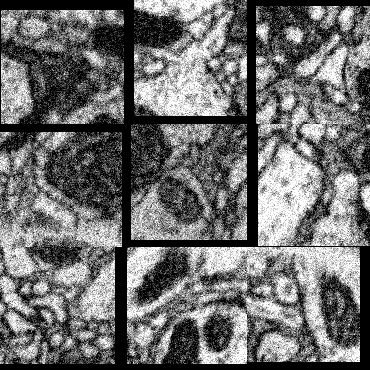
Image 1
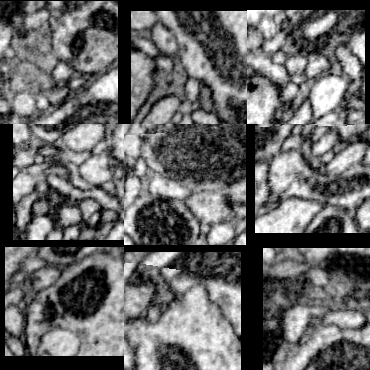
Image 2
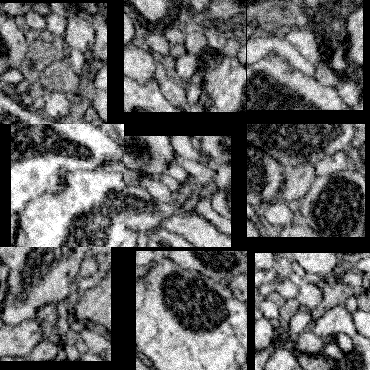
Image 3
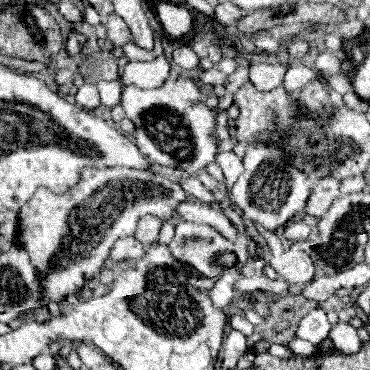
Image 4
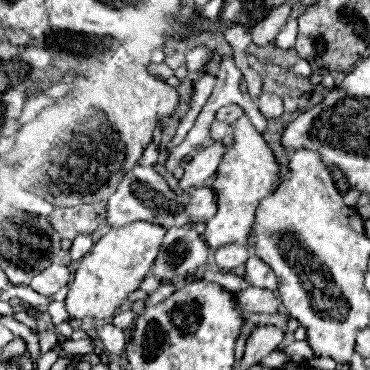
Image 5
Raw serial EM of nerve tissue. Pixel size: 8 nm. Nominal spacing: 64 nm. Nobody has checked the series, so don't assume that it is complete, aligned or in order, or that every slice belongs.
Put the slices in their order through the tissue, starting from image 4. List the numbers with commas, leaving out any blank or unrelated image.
4, 3, 2, 5, 1

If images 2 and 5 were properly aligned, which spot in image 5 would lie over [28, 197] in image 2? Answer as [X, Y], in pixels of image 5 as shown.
[1, 342]

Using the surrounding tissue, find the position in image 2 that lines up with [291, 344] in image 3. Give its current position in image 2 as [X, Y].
[116, 219]

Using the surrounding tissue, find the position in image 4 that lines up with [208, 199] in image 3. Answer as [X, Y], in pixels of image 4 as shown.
[236, 192]

